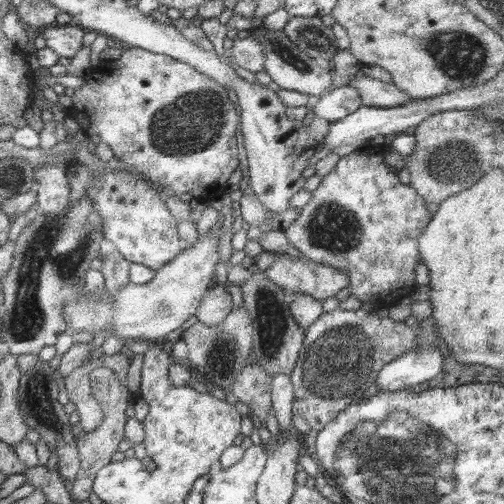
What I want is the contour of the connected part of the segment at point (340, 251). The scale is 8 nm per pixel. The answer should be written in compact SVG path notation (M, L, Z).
M360 149L340 157L336 166L321 177L319 186L311 192L310 200L299 210L297 219L285 230L285 234L290 244L306 258L345 270L350 279L347 287L352 298L377 308L390 308L390 304L402 301L412 292L414 267L422 263L421 254L418 254L418 236L424 234L430 218L432 214L416 189L402 184L398 174L392 172L380 156Z

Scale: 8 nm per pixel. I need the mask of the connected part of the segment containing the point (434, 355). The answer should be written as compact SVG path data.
M436 347L413 349L393 363L386 364L377 377L380 391L397 392L410 387L426 386L444 368L444 358Z

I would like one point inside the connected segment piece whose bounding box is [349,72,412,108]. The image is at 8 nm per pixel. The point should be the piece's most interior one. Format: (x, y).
(375, 93)

